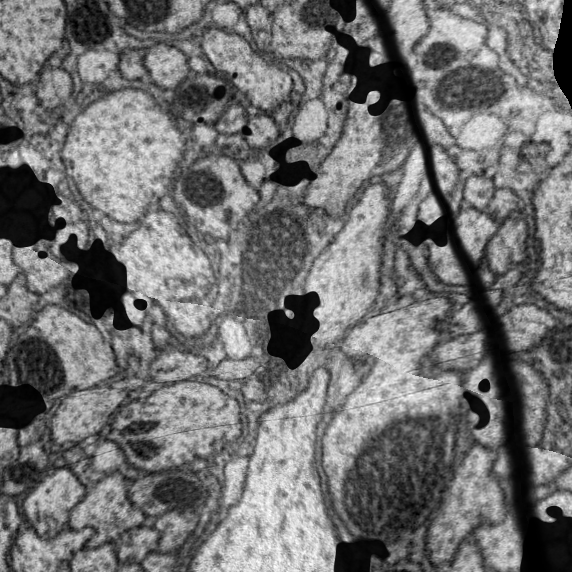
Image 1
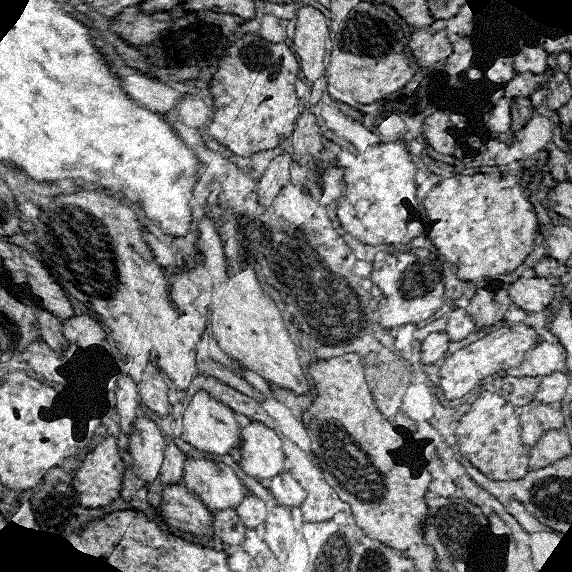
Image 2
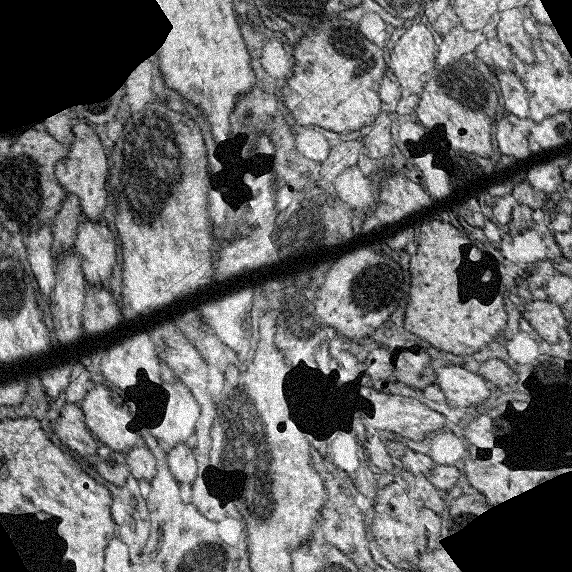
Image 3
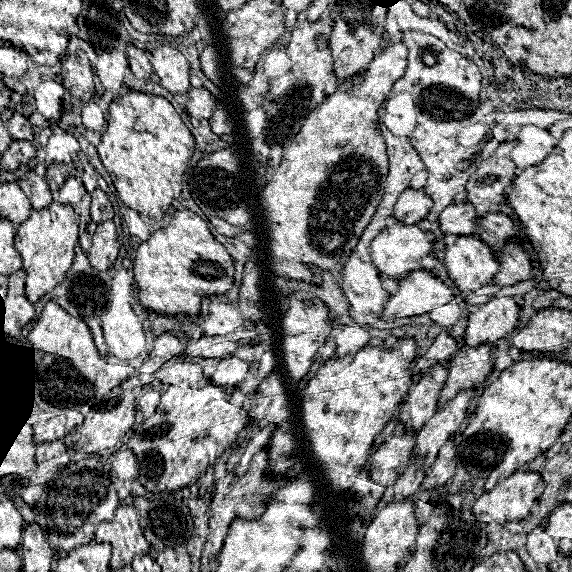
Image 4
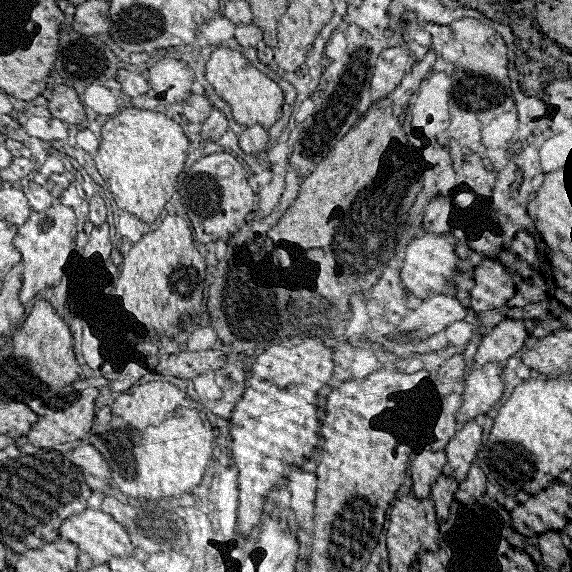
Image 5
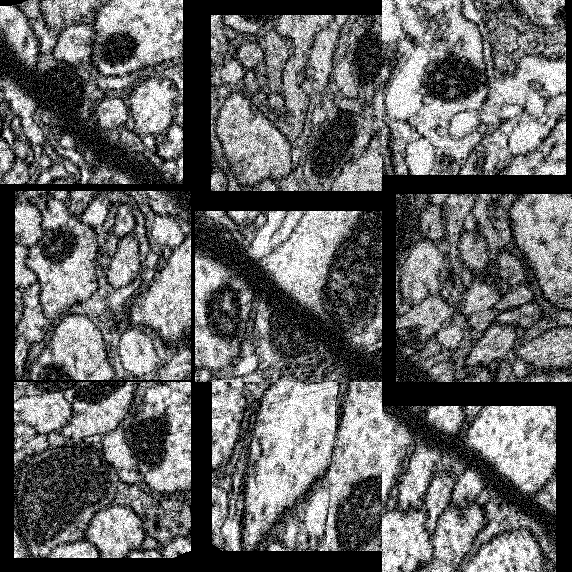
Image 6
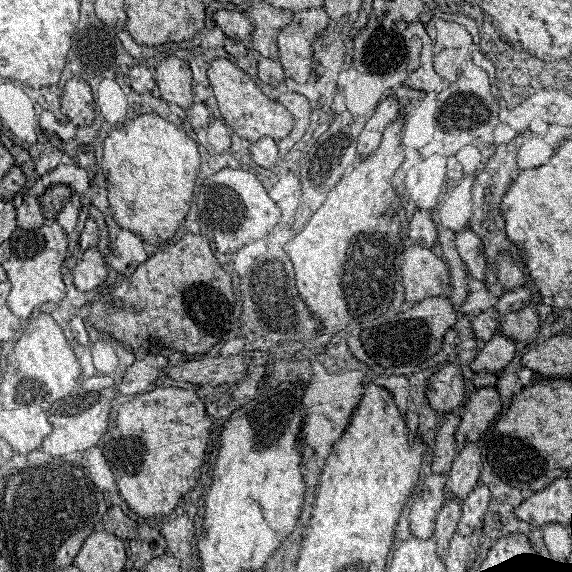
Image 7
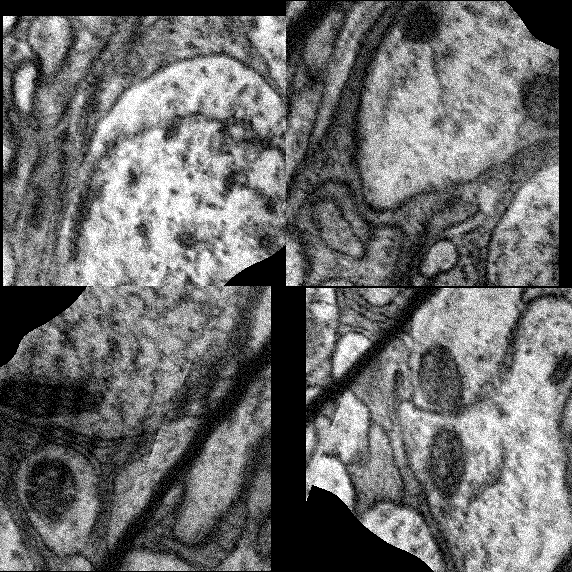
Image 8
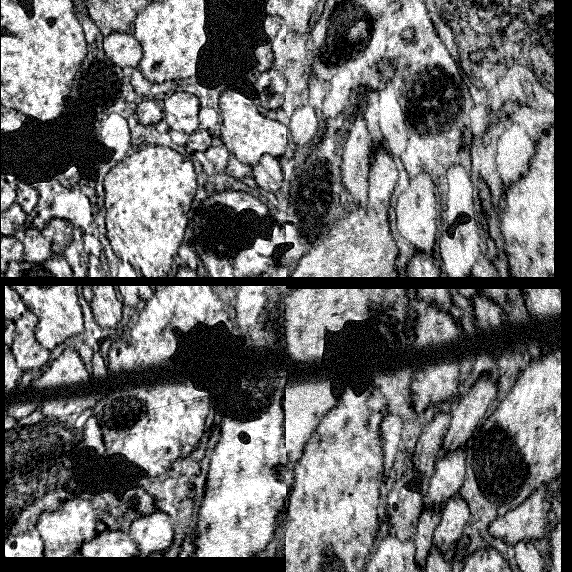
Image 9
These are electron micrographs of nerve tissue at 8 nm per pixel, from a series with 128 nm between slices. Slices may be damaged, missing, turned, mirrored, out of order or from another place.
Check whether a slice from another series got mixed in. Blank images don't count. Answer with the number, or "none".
8

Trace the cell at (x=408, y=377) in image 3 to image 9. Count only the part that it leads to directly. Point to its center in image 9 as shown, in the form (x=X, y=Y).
(x=200, y=141)

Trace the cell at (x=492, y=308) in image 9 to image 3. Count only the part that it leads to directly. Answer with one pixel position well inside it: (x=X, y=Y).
(x=140, y=463)

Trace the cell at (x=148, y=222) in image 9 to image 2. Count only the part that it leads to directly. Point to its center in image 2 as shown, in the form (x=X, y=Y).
(x=482, y=226)

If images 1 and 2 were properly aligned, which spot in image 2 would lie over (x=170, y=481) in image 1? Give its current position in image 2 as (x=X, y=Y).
(x=212, y=45)

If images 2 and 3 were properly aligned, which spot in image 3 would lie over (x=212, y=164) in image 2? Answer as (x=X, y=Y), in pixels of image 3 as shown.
(x=280, y=126)

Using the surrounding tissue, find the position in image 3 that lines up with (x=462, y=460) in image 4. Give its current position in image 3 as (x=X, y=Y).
(x=24, y=258)

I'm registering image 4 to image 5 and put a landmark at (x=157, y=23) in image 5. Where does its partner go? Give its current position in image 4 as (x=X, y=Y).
(x=160, y=7)

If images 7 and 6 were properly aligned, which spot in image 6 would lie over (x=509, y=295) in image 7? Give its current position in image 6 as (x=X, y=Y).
(x=505, y=300)

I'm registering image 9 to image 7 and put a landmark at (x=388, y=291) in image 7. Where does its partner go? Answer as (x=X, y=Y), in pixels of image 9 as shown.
(x=402, y=339)

